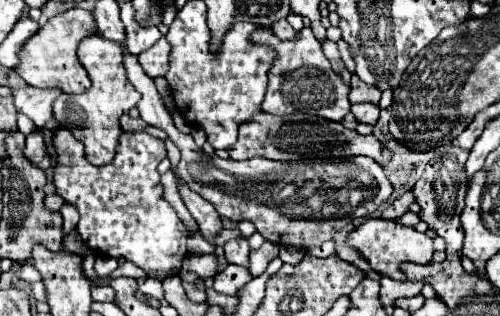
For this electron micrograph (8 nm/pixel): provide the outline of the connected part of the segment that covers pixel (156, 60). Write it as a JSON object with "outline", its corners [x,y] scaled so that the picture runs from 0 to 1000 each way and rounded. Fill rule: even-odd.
{"outline":[[[322,117],[306,149],[286,161],[274,187],[278,187],[278,206],[290,218],[290,231],[310,250],[310,244],[326,244],[334,231],[338,168],[342,168],[342,142],[334,136],[330,117]]]}

